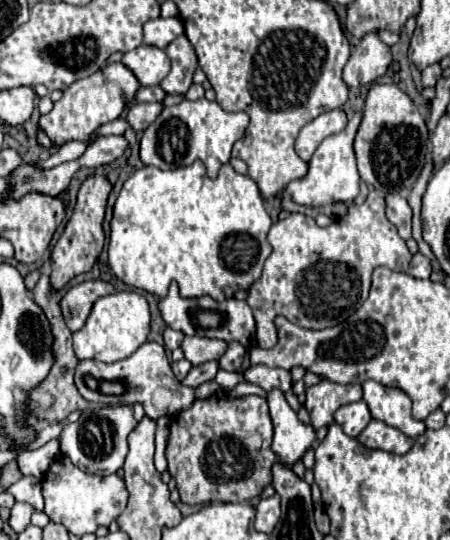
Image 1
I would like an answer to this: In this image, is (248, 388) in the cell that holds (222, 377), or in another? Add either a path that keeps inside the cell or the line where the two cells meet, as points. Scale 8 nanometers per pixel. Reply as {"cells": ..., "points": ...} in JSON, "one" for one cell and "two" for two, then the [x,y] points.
{"cells":"two","points":[[227,393],[234,389],[236,385],[245,382]]}

